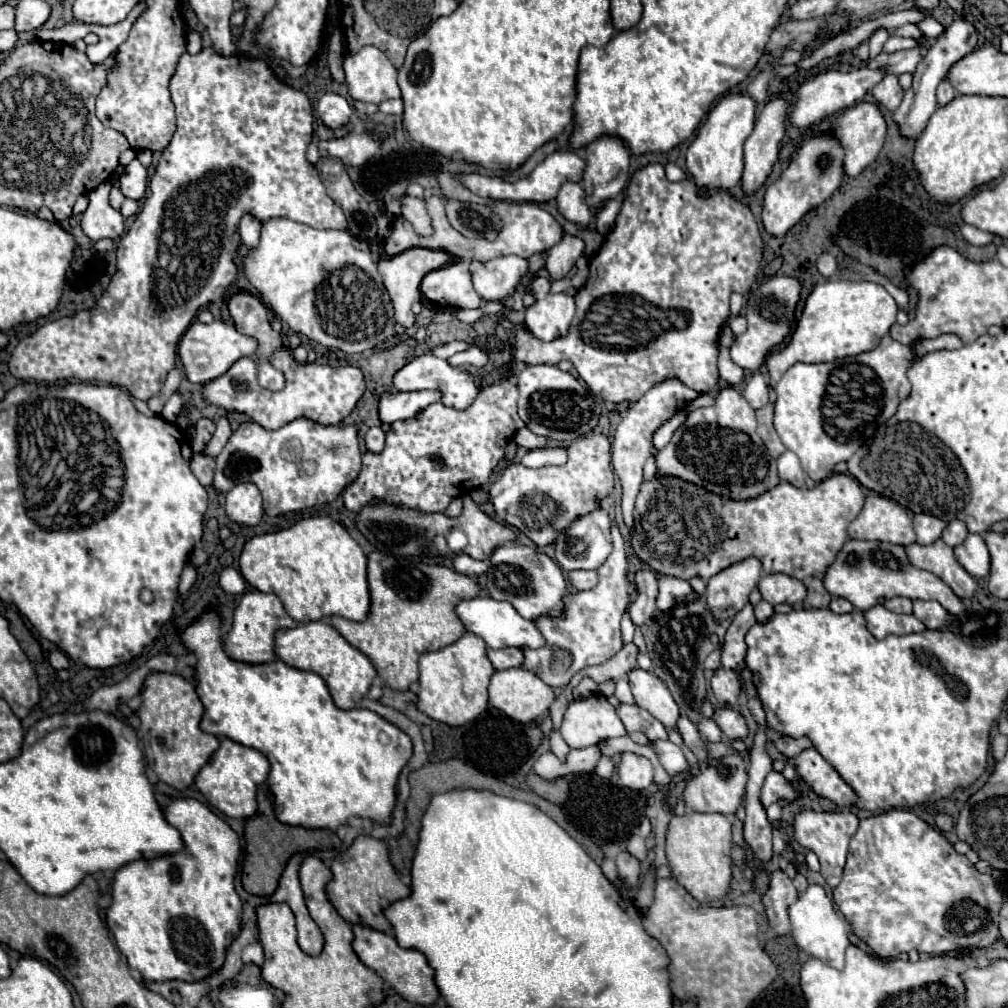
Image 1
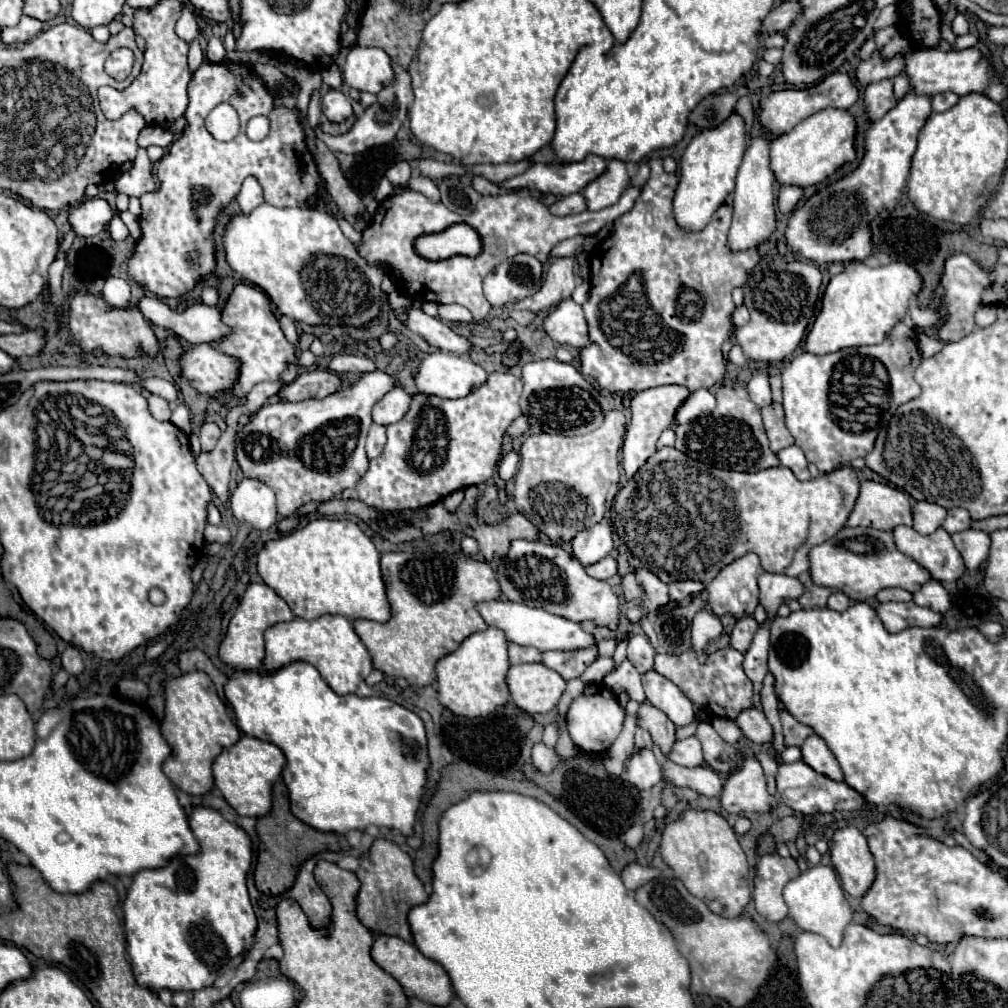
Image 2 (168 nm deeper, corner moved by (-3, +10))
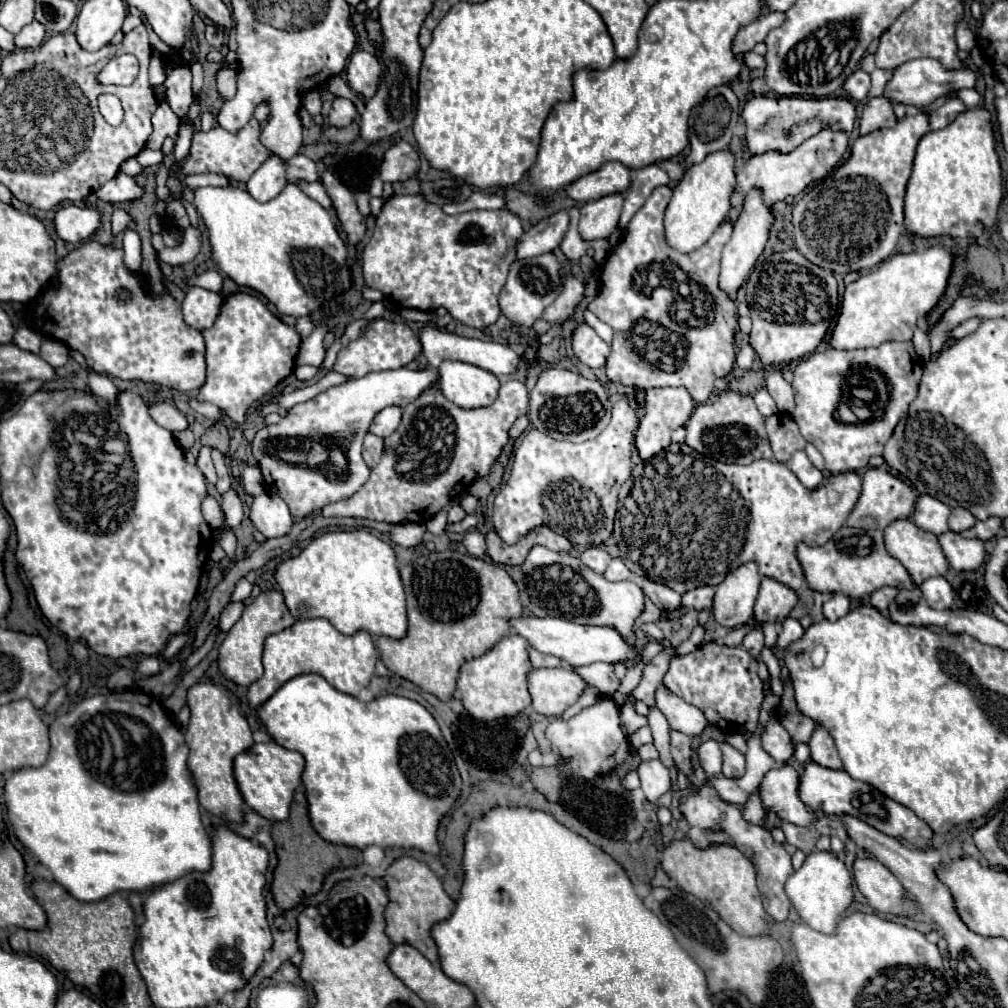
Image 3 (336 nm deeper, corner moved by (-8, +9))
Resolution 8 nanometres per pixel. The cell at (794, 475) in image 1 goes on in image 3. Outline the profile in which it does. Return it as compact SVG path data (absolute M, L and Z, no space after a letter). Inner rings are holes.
M799 450L799 452L795 452L793 456L791 456L791 460L787 462L787 466L789 466L789 470L793 470L793 474L801 480L801 484L805 486L805 488L817 488L819 484L821 484L821 480L823 480L823 474L811 464L811 460L807 458L807 454L803 452L803 450Z

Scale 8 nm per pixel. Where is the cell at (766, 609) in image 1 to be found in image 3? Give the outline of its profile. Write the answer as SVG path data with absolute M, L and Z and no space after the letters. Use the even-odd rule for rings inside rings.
M788 617L782 624L782 632L778 635L777 645L779 648L785 648L791 642L799 640L804 632L799 621Z

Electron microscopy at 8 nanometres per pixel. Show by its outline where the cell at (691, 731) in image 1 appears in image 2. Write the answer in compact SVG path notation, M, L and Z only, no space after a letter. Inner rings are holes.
M700 723L696 729L696 737L702 743L704 761L714 771L718 771L720 775L728 775L730 771L736 769L738 765L736 749L730 743L726 743L710 723Z

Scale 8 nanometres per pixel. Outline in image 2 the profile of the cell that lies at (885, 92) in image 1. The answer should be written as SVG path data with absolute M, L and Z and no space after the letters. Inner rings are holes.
M882 79L878 83L870 83L864 93L864 105L872 121L882 119L898 101L894 99L894 87L890 79Z

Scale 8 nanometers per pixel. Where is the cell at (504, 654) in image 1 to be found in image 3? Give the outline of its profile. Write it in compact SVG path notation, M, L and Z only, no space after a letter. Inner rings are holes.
M529 648L529 656L531 656L533 668L555 668L555 666L561 666L561 660L559 660L559 658L541 654L541 652L537 652L535 648Z

